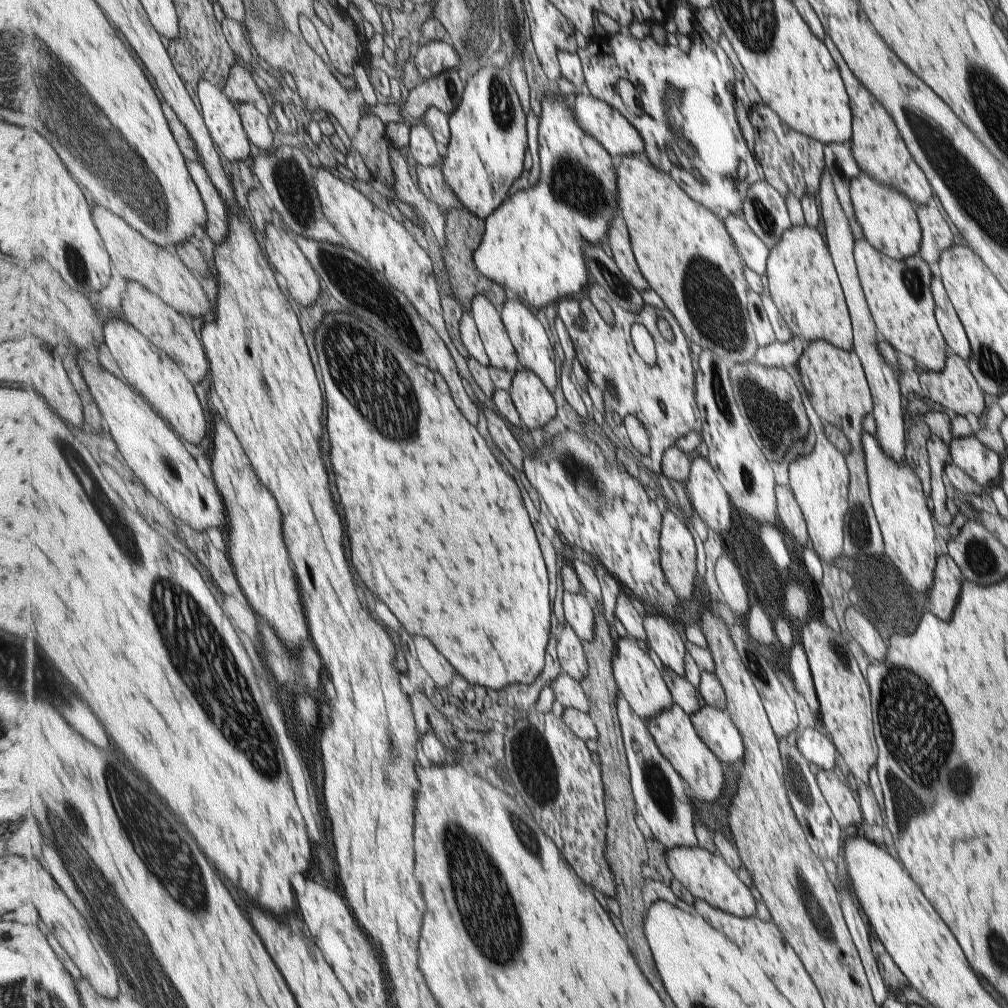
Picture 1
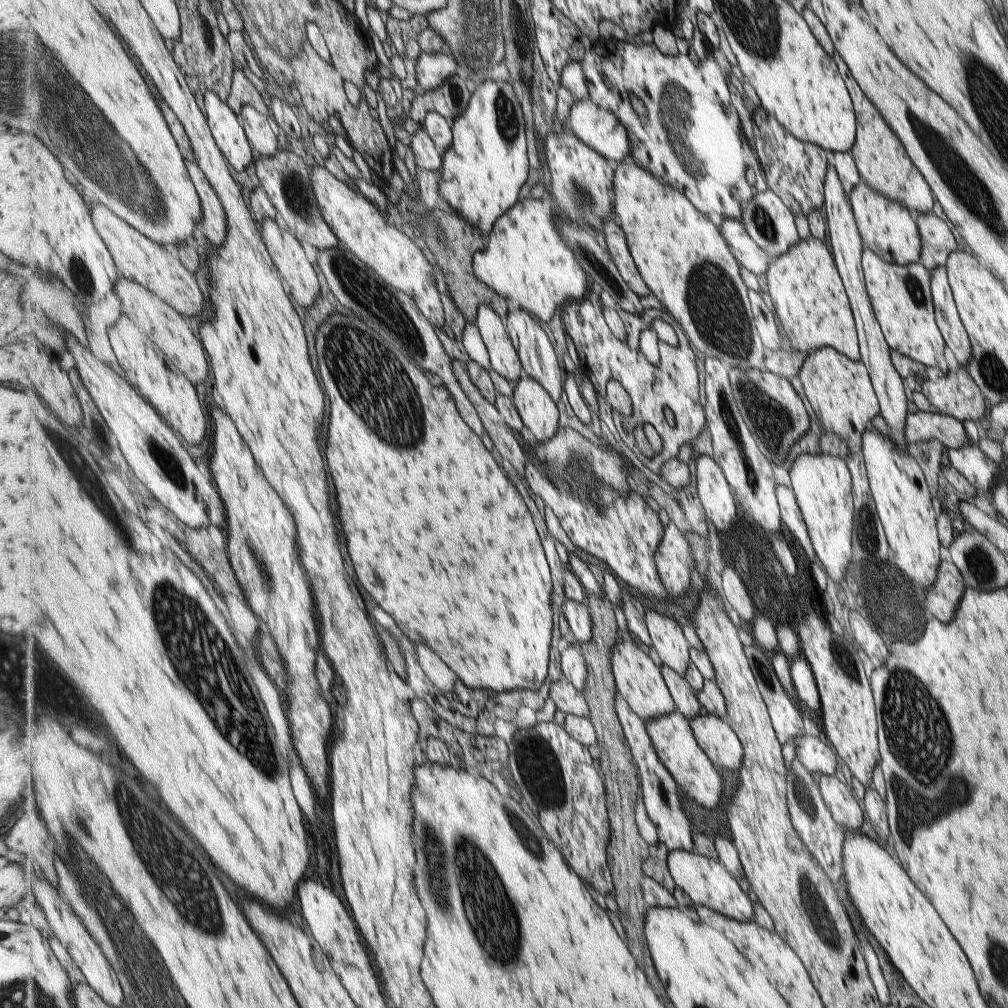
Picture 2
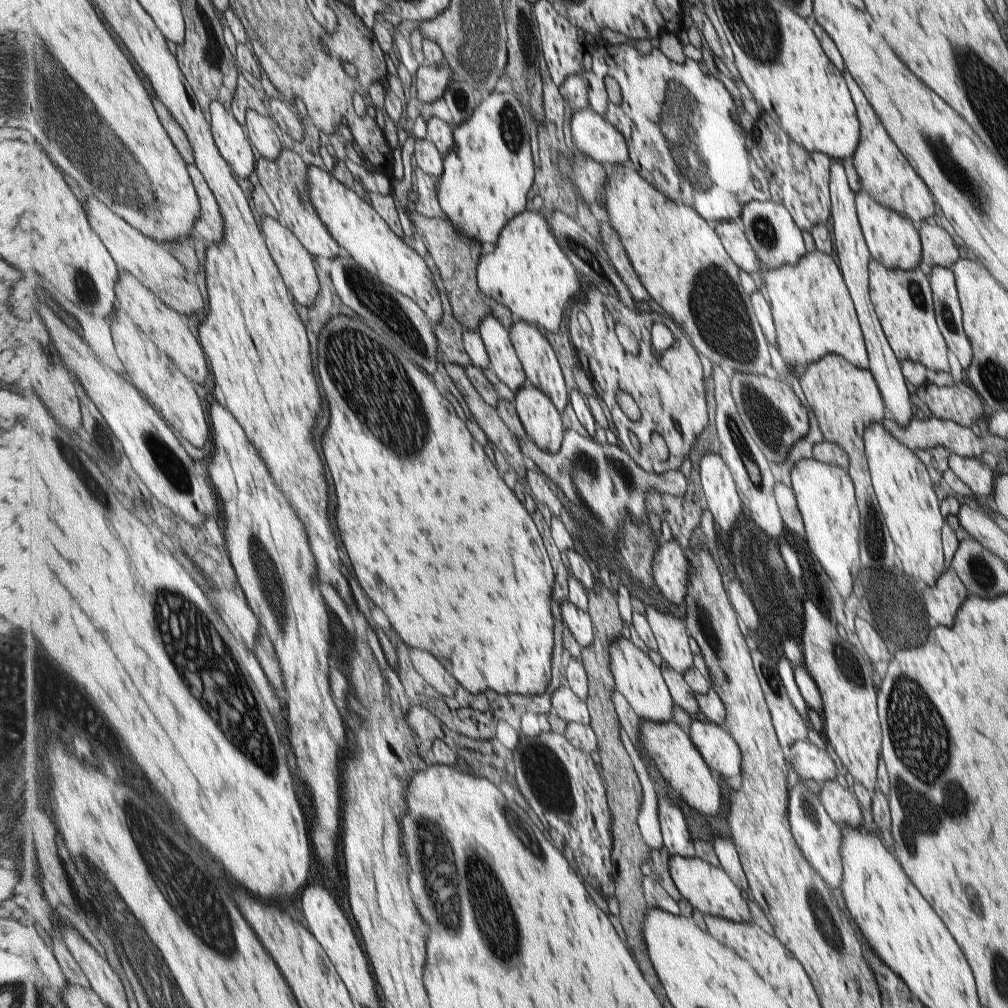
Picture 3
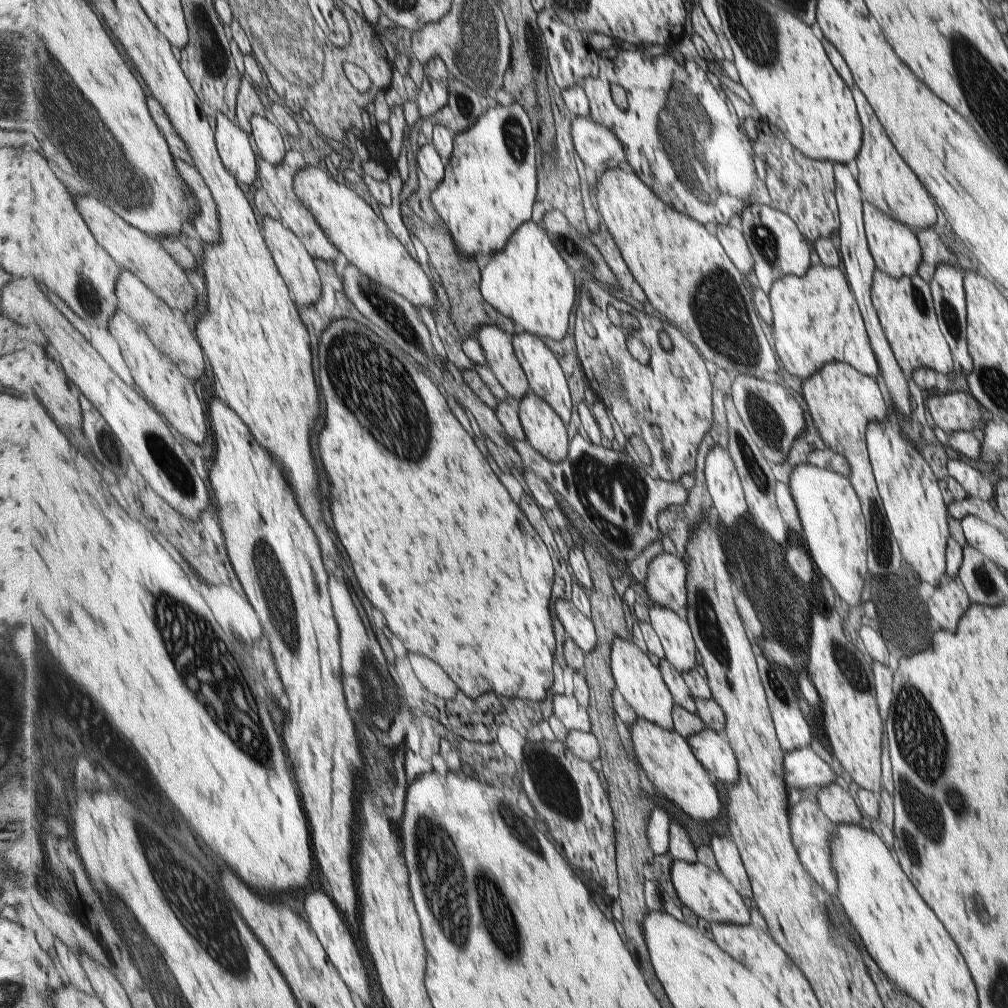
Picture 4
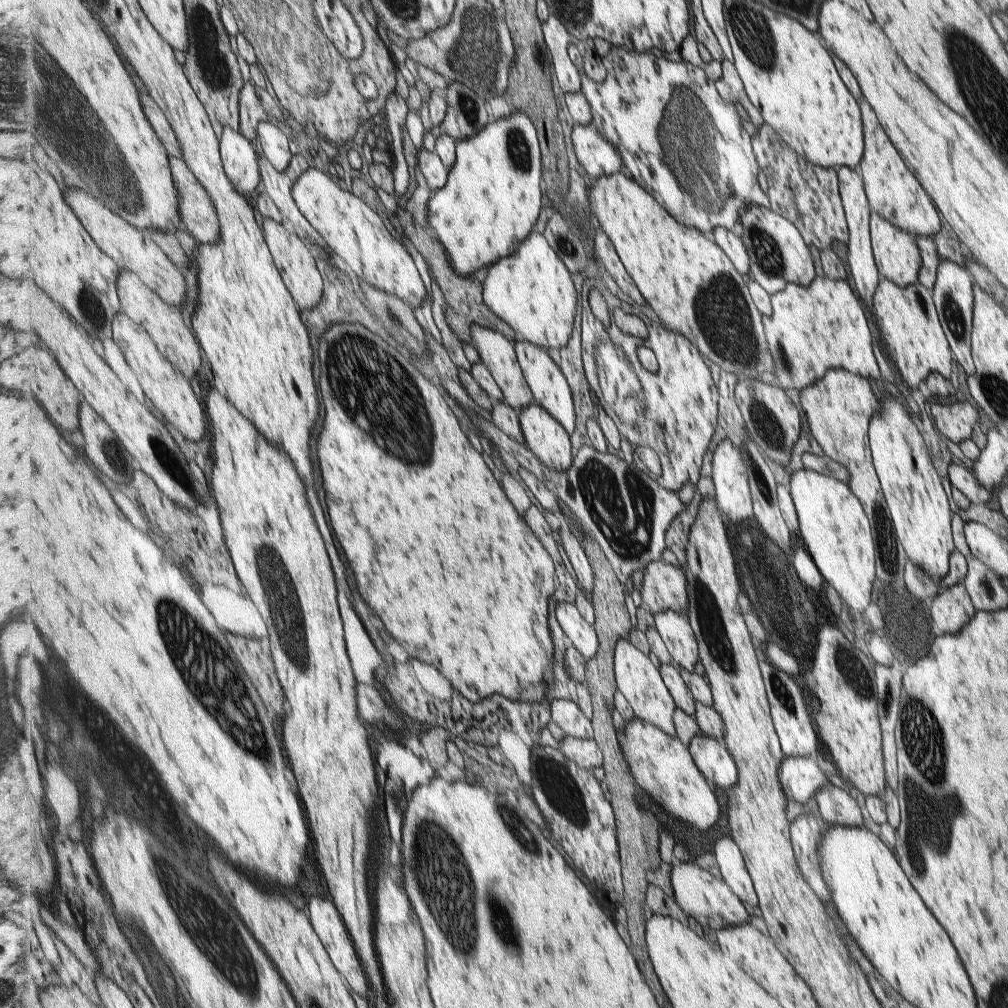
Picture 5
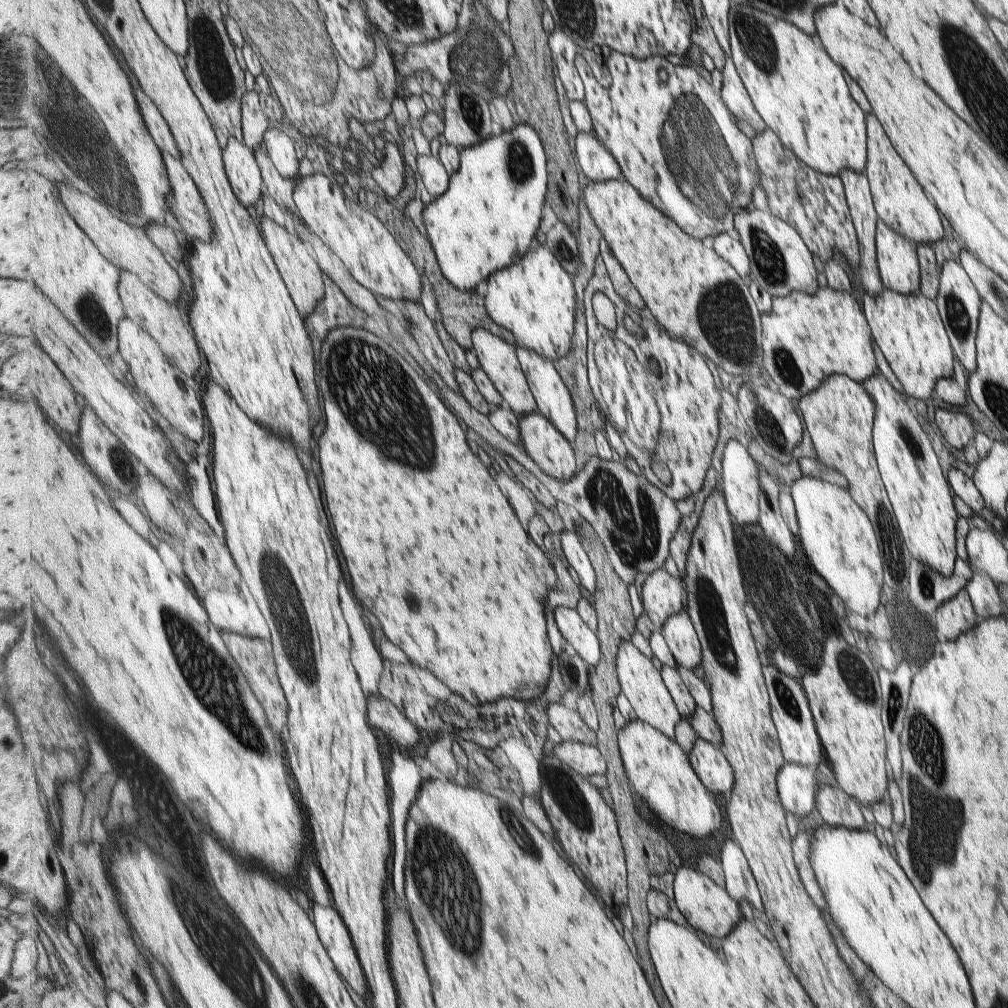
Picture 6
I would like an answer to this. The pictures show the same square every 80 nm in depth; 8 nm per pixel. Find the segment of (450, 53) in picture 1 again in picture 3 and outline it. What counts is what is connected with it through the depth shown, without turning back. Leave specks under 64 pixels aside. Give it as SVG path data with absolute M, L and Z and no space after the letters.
M429 64L420 65L419 67L416 79L417 89L414 94L422 102L421 105L430 105L444 97L449 83L453 80L451 68L448 64L442 67Z

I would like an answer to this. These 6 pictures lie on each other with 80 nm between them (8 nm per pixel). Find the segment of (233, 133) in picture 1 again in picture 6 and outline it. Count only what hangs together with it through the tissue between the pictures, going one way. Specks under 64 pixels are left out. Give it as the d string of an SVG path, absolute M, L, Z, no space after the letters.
M230 138L224 148L224 163L233 190L249 208L263 198L264 175L255 151L239 139Z

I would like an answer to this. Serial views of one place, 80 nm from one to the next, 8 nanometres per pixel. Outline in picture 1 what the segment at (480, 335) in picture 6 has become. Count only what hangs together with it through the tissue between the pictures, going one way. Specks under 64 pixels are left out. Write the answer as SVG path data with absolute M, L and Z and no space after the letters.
M485 295L474 298L471 313L492 365L515 376L521 370L520 359L512 336L509 336L508 328L504 325L502 314Z

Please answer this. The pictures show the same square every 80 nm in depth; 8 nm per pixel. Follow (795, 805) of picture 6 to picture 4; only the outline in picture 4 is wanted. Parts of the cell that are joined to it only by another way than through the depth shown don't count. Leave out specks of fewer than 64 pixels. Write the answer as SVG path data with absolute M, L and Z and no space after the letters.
M811 747L789 751L784 756L784 779L788 789L815 790L833 783L839 770L818 758Z

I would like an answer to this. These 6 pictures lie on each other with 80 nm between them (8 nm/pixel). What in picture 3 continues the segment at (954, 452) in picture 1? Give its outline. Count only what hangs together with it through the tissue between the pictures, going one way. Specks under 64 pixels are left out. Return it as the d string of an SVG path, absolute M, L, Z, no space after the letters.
M955 453L948 456L948 469L969 487L973 497L991 495L993 476L991 470L980 459L960 457Z

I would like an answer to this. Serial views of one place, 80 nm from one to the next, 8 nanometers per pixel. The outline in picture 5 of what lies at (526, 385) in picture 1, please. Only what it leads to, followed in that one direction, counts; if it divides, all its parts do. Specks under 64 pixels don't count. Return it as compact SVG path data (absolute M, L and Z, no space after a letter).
M539 403L520 411L526 445L548 468L565 472L573 466L575 449L565 427Z

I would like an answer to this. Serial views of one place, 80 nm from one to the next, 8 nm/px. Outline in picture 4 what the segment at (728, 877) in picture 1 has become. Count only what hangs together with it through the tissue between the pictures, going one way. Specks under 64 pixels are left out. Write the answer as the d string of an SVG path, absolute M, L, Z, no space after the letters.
M673 860L671 880L676 894L682 904L693 914L704 918L709 923L733 923L734 925L749 925L749 912L739 898L740 893L729 884L728 880L718 871L695 861Z

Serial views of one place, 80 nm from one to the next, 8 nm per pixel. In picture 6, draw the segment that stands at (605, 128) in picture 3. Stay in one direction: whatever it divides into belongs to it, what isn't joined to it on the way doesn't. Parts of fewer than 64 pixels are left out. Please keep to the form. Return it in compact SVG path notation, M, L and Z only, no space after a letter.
M579 133L573 143L579 168L591 181L602 183L625 179L614 154L593 133Z

